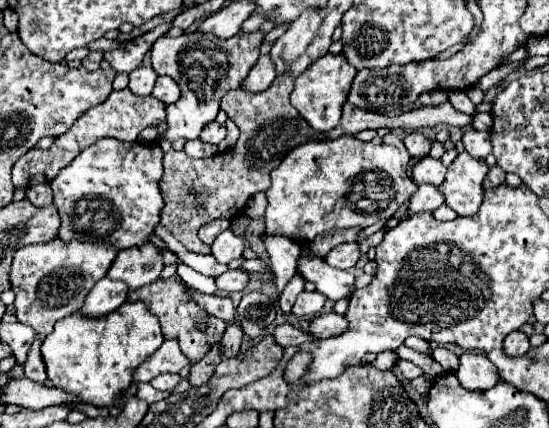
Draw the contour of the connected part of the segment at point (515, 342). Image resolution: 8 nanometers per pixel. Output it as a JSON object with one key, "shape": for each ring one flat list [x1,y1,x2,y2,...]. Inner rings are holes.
{"shape":[[512,331,504,339,504,351,508,357,520,357,530,349,528,337,522,331]]}

